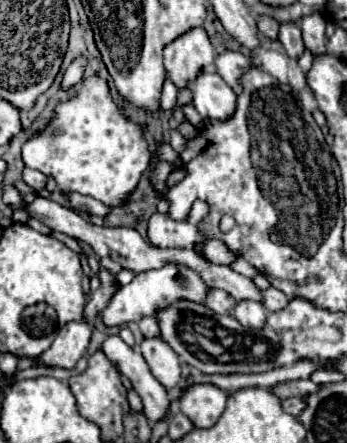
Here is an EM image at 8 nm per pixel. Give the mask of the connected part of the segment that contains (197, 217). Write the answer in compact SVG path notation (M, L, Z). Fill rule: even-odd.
M196 201L188 215L188 221L172 221L168 215L154 213L148 221L148 239L156 247L192 247L200 251L204 239L200 237L198 223L206 217L208 205Z

